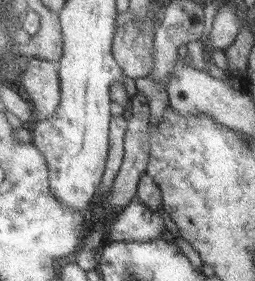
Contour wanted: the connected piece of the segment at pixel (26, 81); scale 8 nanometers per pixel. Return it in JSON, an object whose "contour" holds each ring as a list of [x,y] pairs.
{"contour":[[[30,58],[22,74],[22,88],[32,104],[32,122],[46,120],[60,104],[60,78],[58,64]]]}

